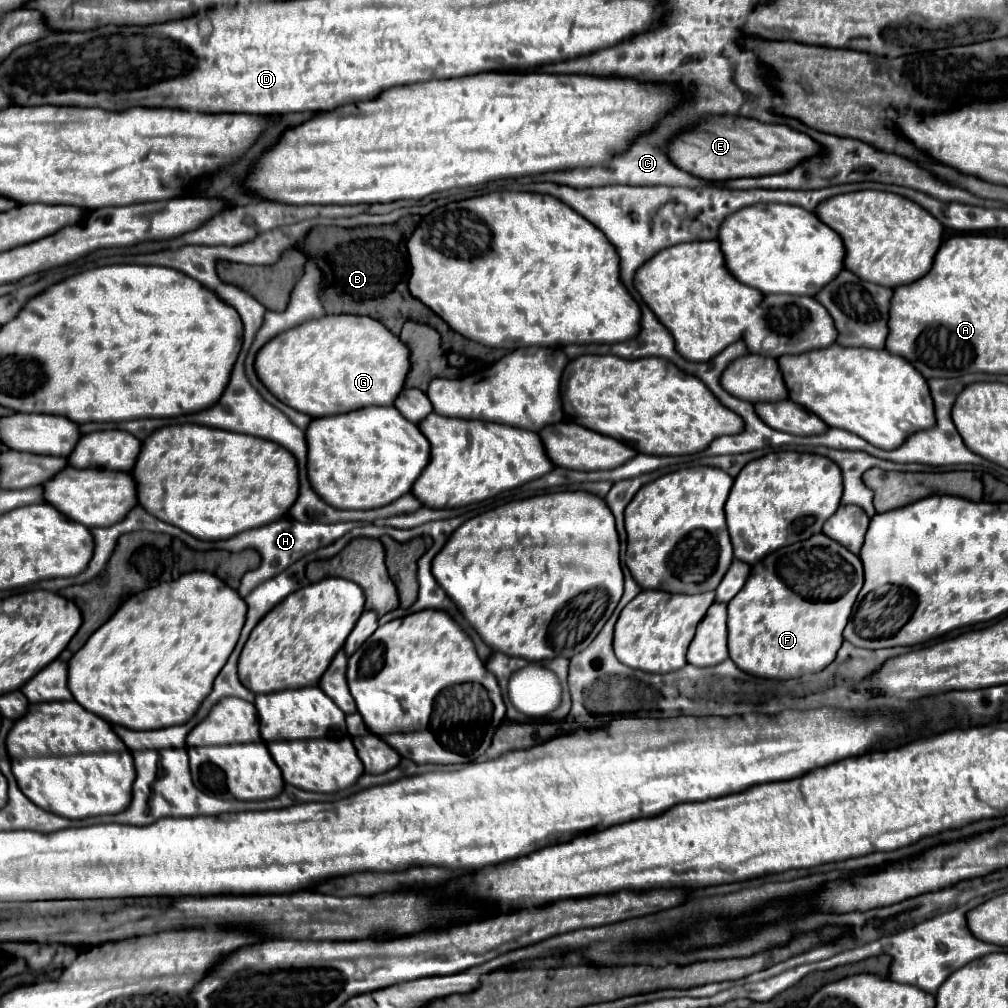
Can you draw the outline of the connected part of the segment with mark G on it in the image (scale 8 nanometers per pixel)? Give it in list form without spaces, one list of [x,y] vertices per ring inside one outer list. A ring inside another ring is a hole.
[[[326,315],[322,319],[306,321],[286,333],[268,341],[256,355],[256,373],[262,383],[286,405],[310,417],[342,415],[354,409],[372,405],[394,405],[398,393],[404,389],[410,371],[408,347],[392,335],[380,321],[358,315]]]

